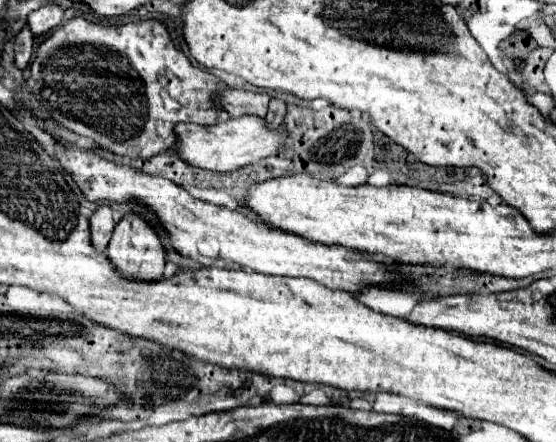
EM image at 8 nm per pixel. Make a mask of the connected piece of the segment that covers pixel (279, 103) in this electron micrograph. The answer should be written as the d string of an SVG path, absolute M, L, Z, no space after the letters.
M272 99L266 121L272 123L272 127L276 129L276 127L280 127L284 123L284 115L286 115L286 103L282 99Z

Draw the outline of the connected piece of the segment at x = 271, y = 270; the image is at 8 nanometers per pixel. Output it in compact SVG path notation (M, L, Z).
M68 149L64 155L60 155L60 165L72 175L88 201L140 199L142 203L150 205L158 213L158 219L164 223L164 229L170 233L172 247L202 265L220 257L256 273L308 277L328 289L344 289L350 293L358 291L364 285L392 285L398 281L394 273L386 271L380 263L368 259L358 251L340 245L308 243L308 239L300 239L298 235L288 235L286 231L276 231L268 225L250 221L240 211L194 199L186 189L168 179L144 175L132 167L120 167L94 153Z

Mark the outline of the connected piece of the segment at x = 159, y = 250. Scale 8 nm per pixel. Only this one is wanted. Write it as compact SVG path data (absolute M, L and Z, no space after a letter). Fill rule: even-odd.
M130 211L122 217L122 221L114 227L112 241L106 247L108 259L122 271L122 275L128 275L132 279L160 279L166 265L166 249L156 233L156 229L140 215Z

